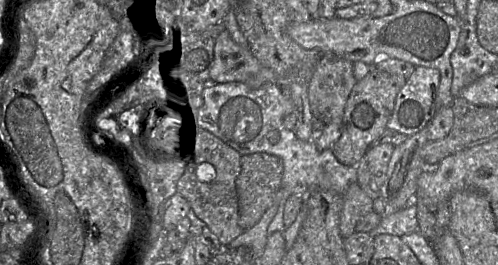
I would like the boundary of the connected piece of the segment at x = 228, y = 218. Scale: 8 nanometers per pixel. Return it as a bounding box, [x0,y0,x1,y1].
[177,124,244,245]

